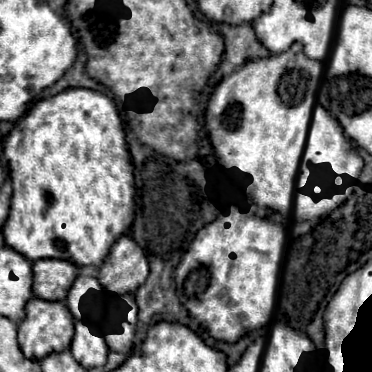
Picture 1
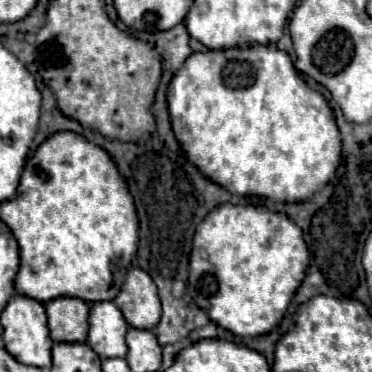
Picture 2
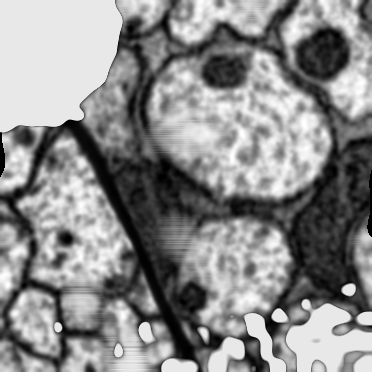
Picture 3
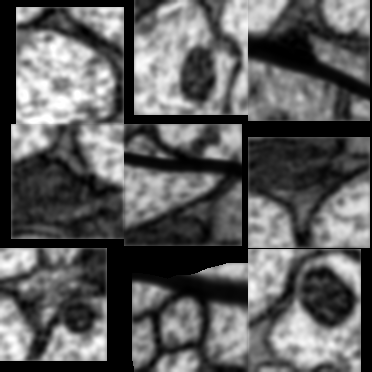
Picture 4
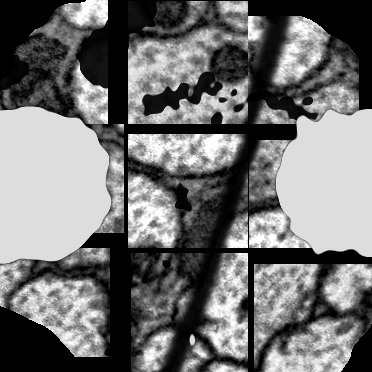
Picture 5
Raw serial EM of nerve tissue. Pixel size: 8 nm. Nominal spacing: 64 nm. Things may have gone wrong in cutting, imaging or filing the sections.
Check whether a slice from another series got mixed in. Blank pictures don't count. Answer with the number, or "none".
none

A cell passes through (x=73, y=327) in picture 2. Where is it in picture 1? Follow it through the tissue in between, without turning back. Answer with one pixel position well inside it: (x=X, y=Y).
(x=53, y=276)

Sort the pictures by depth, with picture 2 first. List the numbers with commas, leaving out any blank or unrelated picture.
2, 3, 4, 5, 1

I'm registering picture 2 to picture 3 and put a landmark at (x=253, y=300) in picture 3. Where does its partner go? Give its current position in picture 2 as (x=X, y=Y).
(x=266, y=292)

